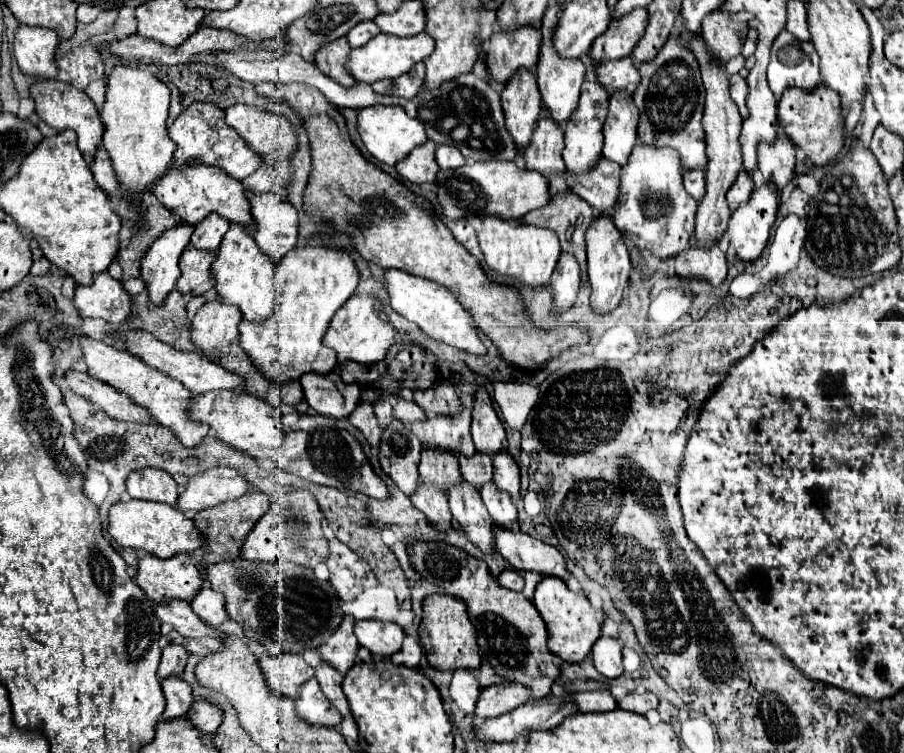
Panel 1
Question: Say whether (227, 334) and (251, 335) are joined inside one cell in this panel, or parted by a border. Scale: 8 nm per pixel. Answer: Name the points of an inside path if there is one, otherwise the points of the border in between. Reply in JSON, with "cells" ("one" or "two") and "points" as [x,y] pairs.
{"cells":"two","points":[[242,320],[239,325],[240,348],[250,359],[250,364],[253,364],[254,368],[257,368],[258,372],[261,372],[266,380],[275,385]]}

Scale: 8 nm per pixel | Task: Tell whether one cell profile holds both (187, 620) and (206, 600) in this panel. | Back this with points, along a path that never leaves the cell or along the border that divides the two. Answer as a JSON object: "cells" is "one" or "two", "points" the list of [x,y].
{"cells":"two","points":[[189,602],[190,608],[193,610],[193,613],[197,614],[199,619],[217,628]]}

